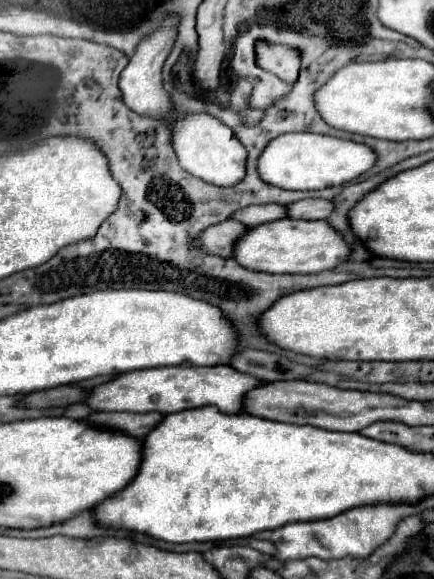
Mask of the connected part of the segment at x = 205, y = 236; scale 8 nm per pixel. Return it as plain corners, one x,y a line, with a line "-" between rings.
227,219
227,221
215,223
215,225
203,229
199,233
199,237
195,237
193,243
197,243
197,247
203,249
205,253
209,251
211,255
227,259
227,257
233,257
233,245
245,229
247,227
243,227
243,223

